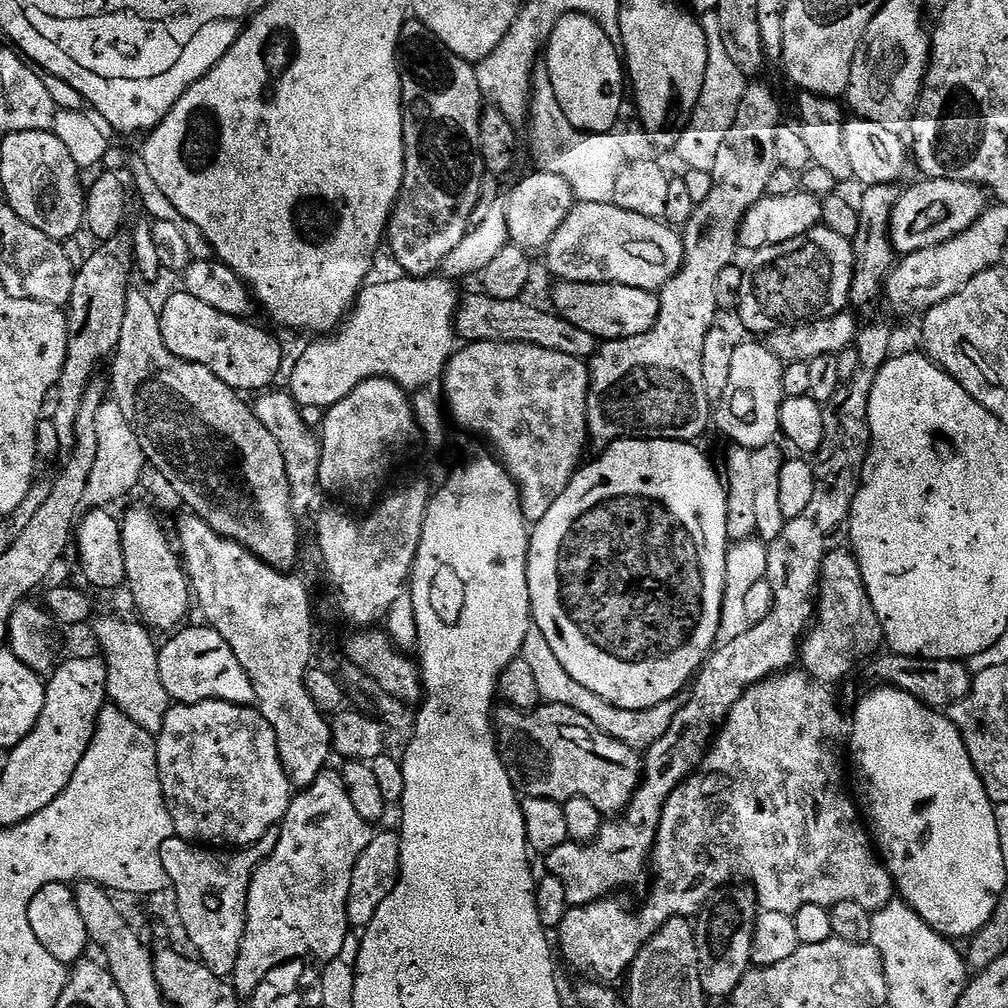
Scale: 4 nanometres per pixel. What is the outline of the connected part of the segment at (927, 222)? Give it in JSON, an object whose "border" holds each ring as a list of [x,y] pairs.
{"border":[[[953,180],[919,181],[913,188],[904,188],[894,206],[894,214],[890,218],[890,238],[897,253],[907,254],[937,248],[956,236],[961,236],[980,215],[986,211],[986,193],[983,188],[966,182]]]}

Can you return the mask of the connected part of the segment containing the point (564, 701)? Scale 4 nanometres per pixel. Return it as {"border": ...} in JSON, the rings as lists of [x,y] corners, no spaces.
{"border":[[[535,626],[526,634],[526,642],[522,646],[520,656],[529,664],[534,673],[541,701],[570,706],[570,710],[578,710],[578,714],[586,714],[586,718],[590,718],[590,722],[594,722],[594,726],[598,726],[602,734],[610,734],[610,738],[630,748],[646,750],[654,746],[654,742],[658,742],[658,738],[662,738],[662,734],[670,730],[674,716],[678,714],[682,705],[679,699],[667,700],[653,708],[635,712],[606,702],[598,694],[594,694],[594,690],[586,690],[586,686],[574,682],[574,678],[566,674],[566,666],[558,662],[558,657],[554,655],[550,642],[546,642],[546,634],[542,634],[542,630],[538,630]]]}

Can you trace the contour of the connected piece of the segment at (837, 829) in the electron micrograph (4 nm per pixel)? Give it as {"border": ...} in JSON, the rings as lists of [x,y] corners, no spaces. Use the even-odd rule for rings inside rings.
{"border":[[[789,670],[758,682],[748,688],[742,694],[742,698],[738,698],[738,702],[734,702],[730,714],[720,725],[720,730],[717,732],[715,740],[712,741],[708,753],[705,754],[704,761],[700,763],[698,771],[672,791],[666,806],[662,810],[656,844],[652,847],[650,857],[650,876],[651,880],[653,879],[652,889],[649,890],[648,897],[644,900],[644,909],[636,913],[627,912],[616,901],[616,898],[605,898],[583,904],[577,908],[569,907],[566,918],[562,918],[558,929],[558,935],[560,935],[558,952],[559,955],[560,952],[564,955],[565,962],[574,971],[581,972],[584,975],[581,977],[591,978],[596,982],[616,982],[612,980],[618,979],[619,976],[621,979],[627,973],[628,969],[632,967],[634,958],[638,958],[644,943],[662,926],[666,926],[666,922],[670,922],[675,916],[695,917],[707,905],[708,899],[715,892],[735,881],[732,880],[735,876],[740,879],[737,881],[747,882],[750,885],[751,891],[756,897],[756,903],[763,911],[786,914],[790,917],[798,910],[802,910],[802,906],[810,906],[811,904],[829,909],[838,902],[858,902],[858,906],[863,906],[867,912],[873,913],[882,910],[891,902],[897,895],[896,886],[892,883],[892,876],[888,869],[884,867],[884,862],[880,859],[877,849],[874,847],[869,829],[866,827],[853,797],[850,792],[850,797],[848,797],[848,792],[844,789],[844,760],[846,764],[846,753],[850,748],[850,720],[847,715],[843,716],[836,709],[836,702],[828,692],[831,691],[819,680],[812,679],[807,672]]]}

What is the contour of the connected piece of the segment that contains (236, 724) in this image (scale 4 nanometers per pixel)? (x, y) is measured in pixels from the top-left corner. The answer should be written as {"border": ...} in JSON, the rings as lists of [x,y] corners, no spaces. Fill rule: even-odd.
{"border":[[[207,700],[197,704],[173,703],[166,714],[166,722],[162,722],[160,735],[156,737],[156,753],[158,754],[158,774],[162,782],[162,794],[168,804],[168,813],[172,819],[172,831],[182,840],[199,842],[204,846],[235,846],[237,849],[247,848],[248,845],[258,842],[266,830],[277,827],[283,820],[288,807],[292,805],[294,789],[288,783],[286,770],[282,770],[282,758],[278,758],[278,742],[270,722],[262,718],[262,714],[255,707],[242,704],[231,704],[221,700]]]}

